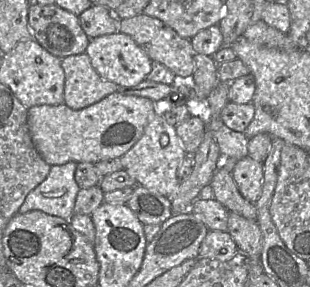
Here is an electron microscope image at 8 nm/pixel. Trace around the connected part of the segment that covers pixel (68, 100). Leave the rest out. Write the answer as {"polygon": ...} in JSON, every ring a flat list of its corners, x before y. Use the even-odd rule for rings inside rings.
{"polygon":[[86,53,61,59,65,74,64,104,73,110,83,109,106,96,119,92,119,85,102,78]]}

